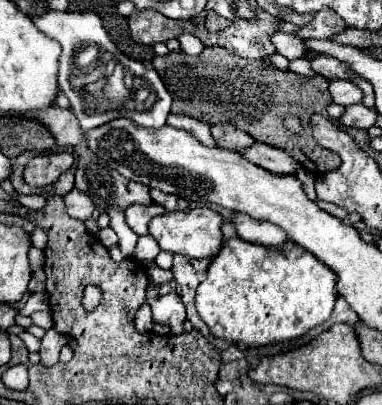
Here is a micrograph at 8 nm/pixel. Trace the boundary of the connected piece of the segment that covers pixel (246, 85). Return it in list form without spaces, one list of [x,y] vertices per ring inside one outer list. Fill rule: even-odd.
[[[218,45],[206,47],[198,57],[182,51],[172,51],[164,57],[156,55],[152,65],[174,99],[172,113],[190,115],[210,125],[232,123],[256,141],[284,149],[312,175],[324,175],[340,167],[340,157],[334,151],[320,149],[314,139],[308,139],[308,115],[320,113],[326,117],[326,105],[332,103],[326,77],[316,75],[314,79],[306,79],[292,71],[280,71],[268,61],[242,59]],[[284,115],[300,115],[304,133],[288,133],[282,125]]]

